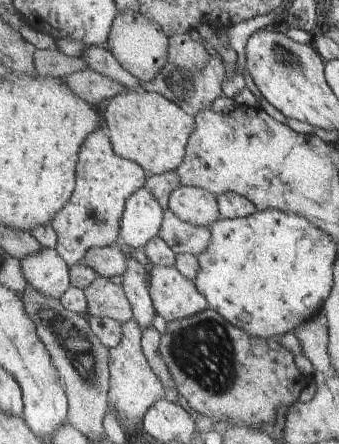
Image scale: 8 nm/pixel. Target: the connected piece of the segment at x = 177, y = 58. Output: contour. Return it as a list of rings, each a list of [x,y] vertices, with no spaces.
[[[189,34],[170,35],[168,61],[182,68],[198,69],[205,67],[209,53],[203,42],[198,42]]]

